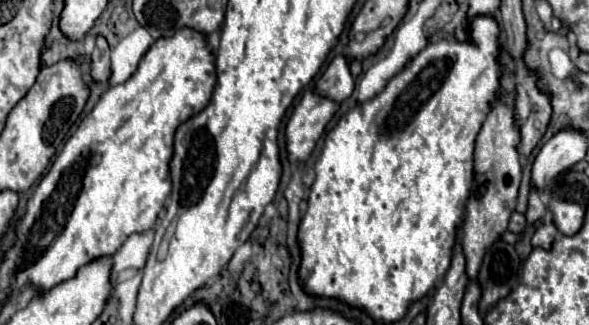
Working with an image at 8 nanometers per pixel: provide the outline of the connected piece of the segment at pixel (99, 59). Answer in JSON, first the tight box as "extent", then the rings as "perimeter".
{"extent":[91,36,111,80],"perimeter":[[[97,36],[97,46],[91,54],[91,76],[93,80],[109,80],[111,76],[111,48],[105,36]]]}

